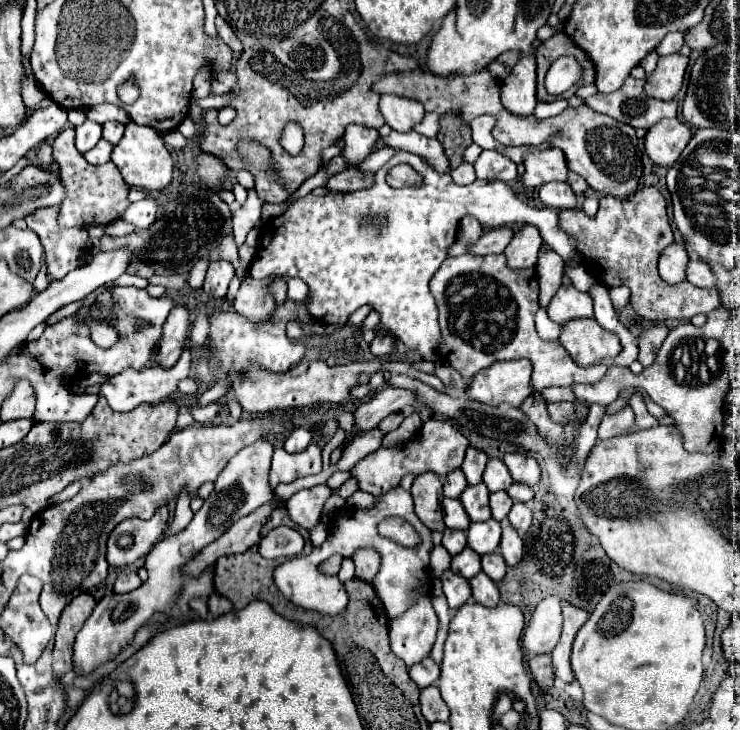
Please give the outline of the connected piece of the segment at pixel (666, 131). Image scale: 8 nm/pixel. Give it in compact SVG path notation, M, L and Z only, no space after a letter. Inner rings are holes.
M663 119L647 131L645 149L653 163L671 167L679 159L689 139L691 131L689 127L685 127L685 123L681 123L679 119Z

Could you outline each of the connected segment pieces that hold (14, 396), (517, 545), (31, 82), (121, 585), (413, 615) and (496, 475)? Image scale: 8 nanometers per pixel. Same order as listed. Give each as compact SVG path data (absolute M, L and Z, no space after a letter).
M19 381L13 393L3 401L1 407L1 421L13 421L13 419L31 419L35 411L35 393L29 381Z
M507 519L501 521L501 529L503 529L503 537L501 537L499 553L503 555L509 567L515 567L523 559L523 539L519 537L519 533L511 527Z
M23 61L23 67L25 67L25 83L23 83L25 87L23 87L21 95L23 95L25 105L27 105L29 109L37 109L37 107L41 105L41 101L43 101L43 99L47 99L47 95L45 95L45 91L37 85L35 77L33 77L33 75L29 75L29 71L31 71L29 61Z
M123 571L115 581L115 593L129 593L141 585L141 579L135 571Z
M419 597L405 615L389 623L389 637L393 653L405 661L407 667L429 657L437 637L437 615L429 597Z
M489 459L487 469L483 473L483 483L493 493L493 491L507 489L513 483L513 479L511 479L511 475L509 475L509 471L501 459Z

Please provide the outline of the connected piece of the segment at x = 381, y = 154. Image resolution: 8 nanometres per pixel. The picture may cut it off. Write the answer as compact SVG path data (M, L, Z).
M381 149L381 151L375 151L371 153L363 165L361 165L361 171L377 171L379 167L383 167L383 163L387 163L387 159L393 155L391 149Z

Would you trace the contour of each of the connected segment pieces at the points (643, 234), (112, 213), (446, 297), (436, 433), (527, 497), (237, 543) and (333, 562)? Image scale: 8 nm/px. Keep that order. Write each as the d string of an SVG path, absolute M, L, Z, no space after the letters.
M655 187L637 189L631 199L621 201L613 197L601 197L599 211L591 219L583 211L565 209L559 211L559 225L571 237L577 239L577 249L583 255L585 269L607 287L627 285L631 289L631 305L637 315L651 321L683 319L689 321L697 313L709 315L721 307L719 289L699 289L691 283L669 285L659 277L657 261L667 245L673 243L673 231L665 211L665 197Z
M65 127L53 143L53 159L59 163L59 177L67 189L67 197L61 203L59 225L61 227L87 227L89 223L107 225L123 215L131 205L127 195L129 187L123 183L119 169L109 161L109 165L89 165L85 157L75 149L75 129Z
M459 255L445 259L439 271L431 279L431 295L439 307L439 327L441 327L441 345L439 355L461 373L463 379L473 377L479 369L493 365L495 361L509 361L509 359L529 359L533 363L533 391L541 391L551 385L573 385L573 383L589 383L595 385L607 373L607 365L593 365L593 367L579 367L573 363L571 355L563 349L557 341L541 341L535 331L535 313L539 309L539 277L535 267L533 269L511 269L507 267L505 255Z
M429 419L421 427L421 435L415 435L413 439L393 445L393 447L381 447L375 453L363 457L353 469L353 477L359 479L359 489L367 491L371 495L383 495L399 485L399 481L411 473L411 475L421 475L427 471L437 473L439 477L445 477L449 471L455 471L461 467L465 451L469 447L469 441L465 435L461 435L449 421L439 421L439 419Z
M513 483L509 489L507 489L509 497L513 501L521 501L521 503L529 503L533 499L533 489L529 485L523 485L523 483Z
M281 497L271 499L271 503L265 503L263 507L255 509L253 513L241 517L237 523L233 523L231 529L227 529L219 539L215 539L211 545L207 545L195 559L187 563L189 575L199 575L207 565L213 565L221 555L231 553L245 553L251 545L257 545L259 531L271 517L271 511L279 507L279 503L285 503Z
M333 555L326 563L319 566L319 571L327 575L337 575L343 558L340 555Z

